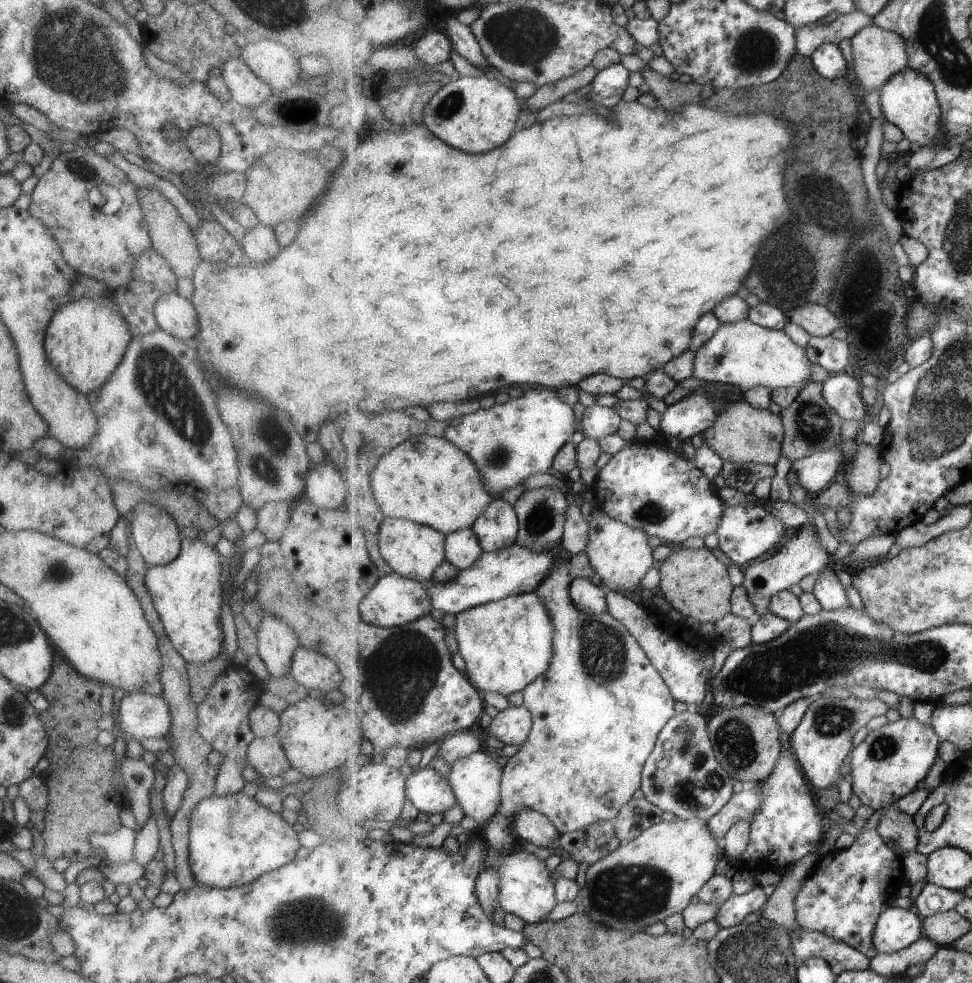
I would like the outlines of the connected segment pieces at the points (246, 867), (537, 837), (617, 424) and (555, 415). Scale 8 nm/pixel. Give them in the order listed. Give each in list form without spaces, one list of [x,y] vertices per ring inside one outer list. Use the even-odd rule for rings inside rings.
[[[236,792],[226,795],[211,795],[203,797],[192,809],[189,817],[188,826],[188,863],[190,871],[195,882],[199,885],[205,885],[216,889],[226,889],[229,887],[240,887],[250,882],[253,882],[258,876],[263,873],[271,872],[272,870],[278,869],[281,865],[289,863],[294,859],[295,851],[300,847],[297,842],[297,834],[293,830],[292,826],[287,824],[281,817],[280,813],[271,812],[268,808],[260,805],[253,797],[247,797],[244,793]]]
[[[532,808],[519,810],[515,814],[513,826],[519,840],[547,849],[551,849],[555,840],[561,836],[560,830],[557,830],[555,823],[546,814]]]
[[[591,405],[585,408],[581,418],[581,430],[594,439],[615,434],[621,430],[623,417],[614,407]]]
[[[535,388],[506,403],[453,417],[444,437],[473,459],[486,487],[498,498],[503,490],[523,485],[523,480],[533,474],[553,472],[554,458],[578,429],[578,422],[575,410],[559,398],[556,389]]]

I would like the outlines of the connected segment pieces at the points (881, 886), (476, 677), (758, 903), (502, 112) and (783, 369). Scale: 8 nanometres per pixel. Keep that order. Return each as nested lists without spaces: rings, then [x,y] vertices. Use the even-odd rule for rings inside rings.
[[[865,829],[860,832],[860,839],[845,850],[827,852],[821,856],[816,870],[807,879],[801,892],[795,898],[797,908],[798,927],[824,932],[833,938],[845,941],[848,945],[864,952],[869,958],[875,958],[879,954],[874,943],[874,932],[878,925],[881,913],[887,909],[887,902],[895,898],[900,888],[906,883],[902,859],[891,850],[886,839],[875,829]]]
[[[537,592],[511,595],[464,610],[456,615],[454,632],[470,680],[483,692],[496,692],[506,698],[522,692],[546,673],[555,656],[554,618]]]
[[[755,885],[750,891],[741,895],[733,895],[721,904],[715,920],[719,926],[732,927],[745,920],[747,914],[759,910],[769,901],[763,885]]]
[[[483,74],[463,76],[443,85],[428,102],[424,122],[443,142],[465,152],[483,154],[503,146],[515,134],[522,107],[523,101],[503,82]]]
[[[747,318],[736,323],[722,323],[715,336],[697,351],[694,362],[694,376],[699,380],[709,382],[711,386],[714,384],[739,386],[744,393],[754,389],[756,386],[767,387],[772,390],[779,387],[803,388],[809,382],[811,374],[813,374],[811,363],[806,349],[799,346],[785,330],[766,329],[764,326],[755,324]]]

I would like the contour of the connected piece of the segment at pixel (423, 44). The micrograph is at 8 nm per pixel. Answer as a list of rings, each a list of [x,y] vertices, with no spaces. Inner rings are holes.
[[[431,32],[423,35],[417,42],[414,52],[417,58],[427,66],[443,64],[451,58],[454,43],[449,36],[441,32]]]

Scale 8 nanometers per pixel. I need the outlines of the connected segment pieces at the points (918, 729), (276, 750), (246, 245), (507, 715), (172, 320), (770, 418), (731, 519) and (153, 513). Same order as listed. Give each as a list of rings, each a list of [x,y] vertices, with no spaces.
[[[911,718],[887,722],[870,731],[852,750],[852,788],[855,802],[883,810],[917,788],[939,758],[942,738],[933,726],[926,726]]]
[[[276,736],[254,737],[246,748],[246,762],[258,772],[260,779],[280,776],[291,767]]]
[[[261,224],[246,230],[240,245],[245,261],[251,263],[266,263],[280,250],[274,230]]]
[[[509,704],[505,710],[498,712],[487,732],[504,744],[520,747],[530,737],[533,725],[532,712],[524,704],[521,706]]]
[[[176,292],[160,296],[153,312],[159,329],[190,344],[198,330],[197,313],[190,299],[181,298]]]
[[[741,398],[727,404],[726,410],[719,413],[716,423],[705,432],[705,441],[724,458],[736,463],[761,463],[773,467],[782,456],[782,444],[786,434],[780,414],[772,414],[768,409],[754,407]]]
[[[756,505],[755,507],[732,507],[726,508],[726,513],[723,515],[723,520],[720,522],[720,527],[715,534],[719,540],[718,547],[729,557],[733,563],[738,566],[743,566],[759,556],[763,556],[765,552],[769,552],[775,544],[779,542],[779,538],[783,536],[785,526],[783,522],[779,522],[773,514],[769,514],[763,506]]]
[[[147,503],[132,508],[131,536],[149,567],[173,562],[180,551],[176,522],[159,507]]]

